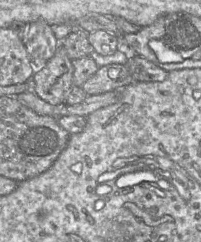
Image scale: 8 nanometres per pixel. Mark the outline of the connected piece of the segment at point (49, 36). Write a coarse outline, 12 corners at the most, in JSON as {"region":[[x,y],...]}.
{"region":[[27,23],[22,39],[33,67],[40,71],[60,46],[51,25]]}

